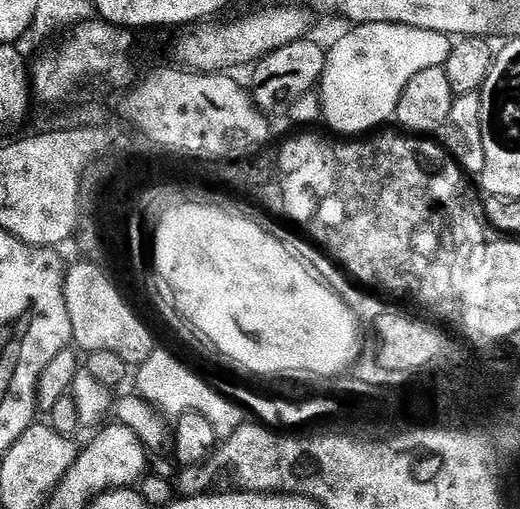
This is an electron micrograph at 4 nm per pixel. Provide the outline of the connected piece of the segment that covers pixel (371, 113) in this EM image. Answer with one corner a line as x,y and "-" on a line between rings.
358,24
349,29
345,36
337,38
333,48
327,49
326,66
318,85
318,95
323,108
323,123
328,123
334,131
341,132
336,133
341,137
356,138
387,125
384,123
395,117
398,98
402,98
406,82
410,82
418,70
438,68
446,63
453,41
443,32
411,28
405,24

